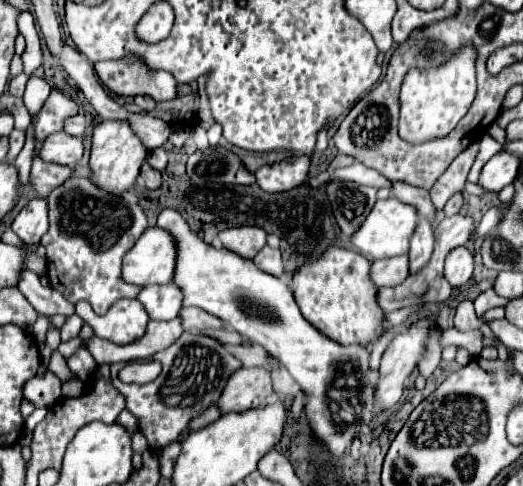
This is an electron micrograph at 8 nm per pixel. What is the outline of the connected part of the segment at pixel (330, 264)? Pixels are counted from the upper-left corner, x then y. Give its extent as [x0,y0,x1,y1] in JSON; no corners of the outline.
[291,246,385,344]

